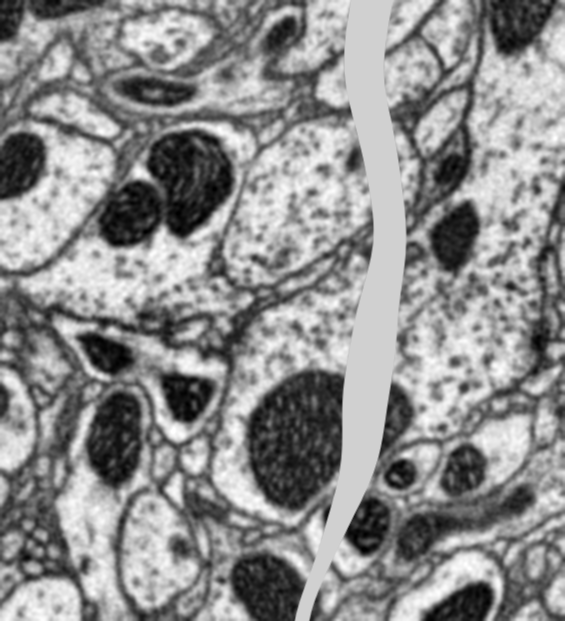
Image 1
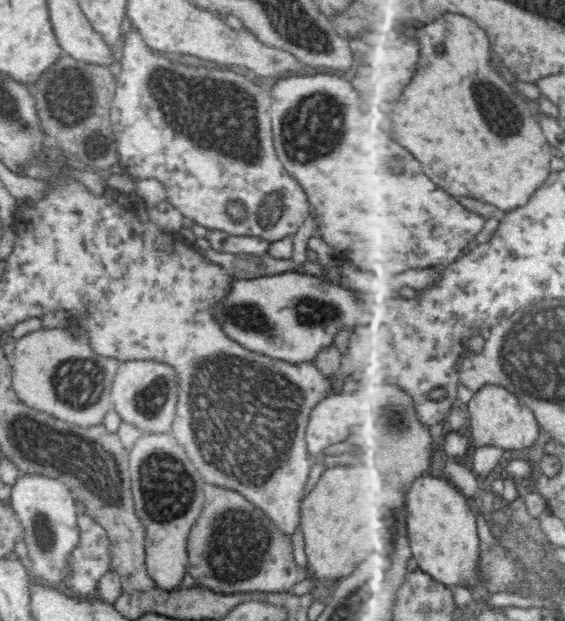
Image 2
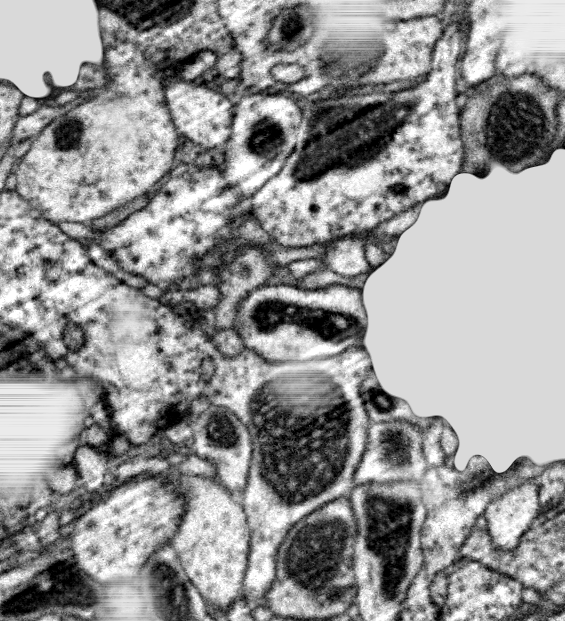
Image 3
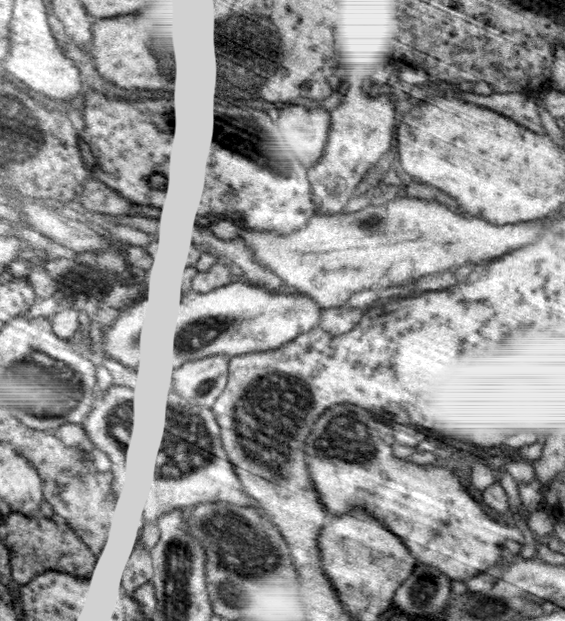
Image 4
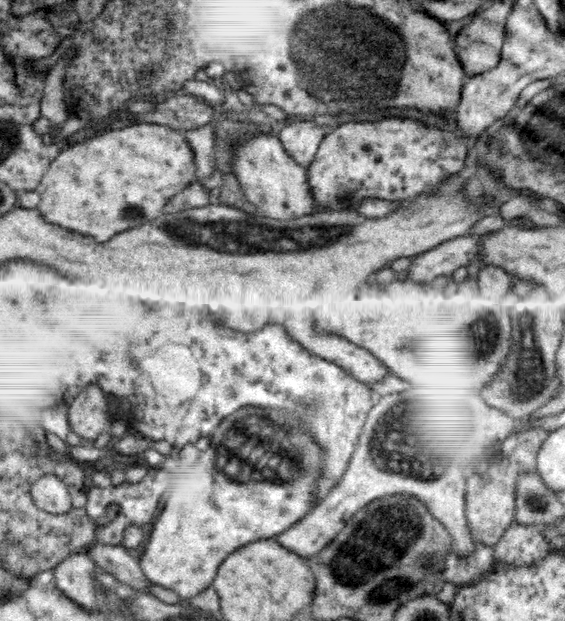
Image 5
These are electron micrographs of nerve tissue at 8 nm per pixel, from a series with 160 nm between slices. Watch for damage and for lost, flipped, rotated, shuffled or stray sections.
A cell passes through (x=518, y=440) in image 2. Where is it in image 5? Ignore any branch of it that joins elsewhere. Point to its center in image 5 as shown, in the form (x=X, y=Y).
(x=87, y=414)

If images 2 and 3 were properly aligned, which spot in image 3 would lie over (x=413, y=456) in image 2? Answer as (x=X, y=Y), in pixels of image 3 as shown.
(x=137, y=479)

